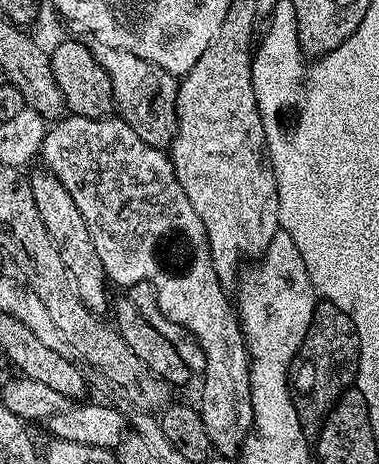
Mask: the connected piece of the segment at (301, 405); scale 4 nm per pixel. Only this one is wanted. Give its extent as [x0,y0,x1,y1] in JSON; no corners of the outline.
[289,302,361,442]

